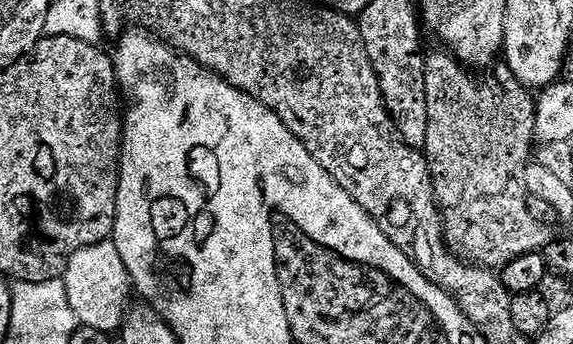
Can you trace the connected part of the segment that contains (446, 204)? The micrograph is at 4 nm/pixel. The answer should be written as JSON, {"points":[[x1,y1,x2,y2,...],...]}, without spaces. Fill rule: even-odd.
{"points":[[440,50,441,52,428,51,425,56,425,94,427,95,427,109,429,110,429,130,427,131,427,143,425,145,425,155,427,164,431,167,432,181,435,183,436,202,442,212,443,227,445,229,445,240,452,252,458,257,479,265,480,267,492,270,502,270,511,261,531,252,542,253,544,249,552,243,553,237,551,232,542,224,541,221,535,220,535,216,531,213,529,203,529,195,527,193,527,167,531,156,531,144,536,143,535,139,535,110,536,97,533,95,532,89,522,84,511,73,506,66,500,66,496,70,495,76,491,76,488,80,478,80,475,76,470,76,468,69,450,51]]}

